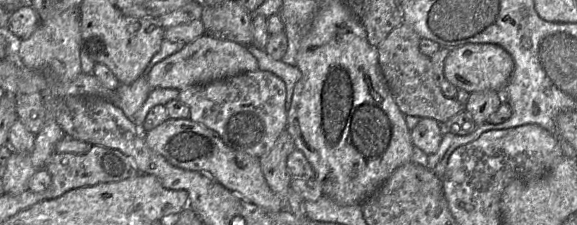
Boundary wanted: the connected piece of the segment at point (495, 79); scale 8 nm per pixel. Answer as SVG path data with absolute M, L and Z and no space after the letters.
M468 43L452 48L444 61L446 79L458 89L469 93L487 90L503 93L513 70L512 56L501 46L491 43Z

